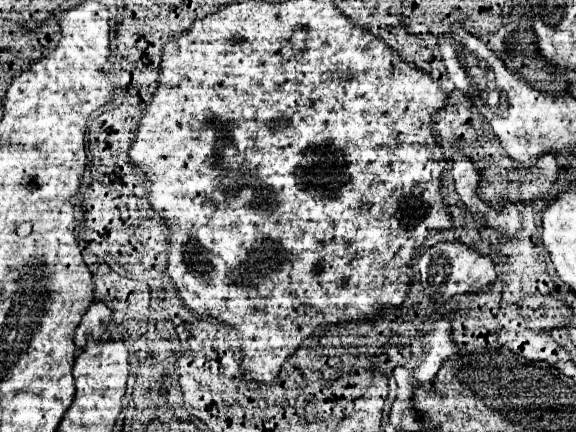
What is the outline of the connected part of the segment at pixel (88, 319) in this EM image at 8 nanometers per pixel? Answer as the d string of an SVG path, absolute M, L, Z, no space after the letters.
M94 300L82 318L82 326L78 326L76 330L76 346L84 348L88 338L98 340L104 334L110 322L110 316L112 316L112 310L104 302Z

